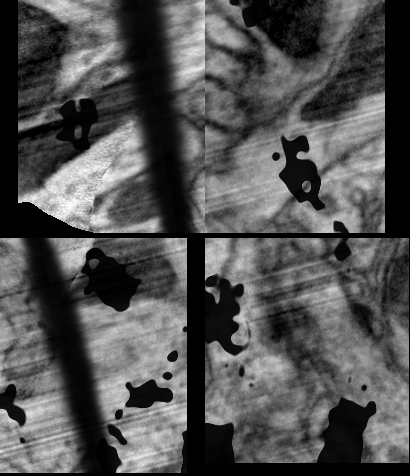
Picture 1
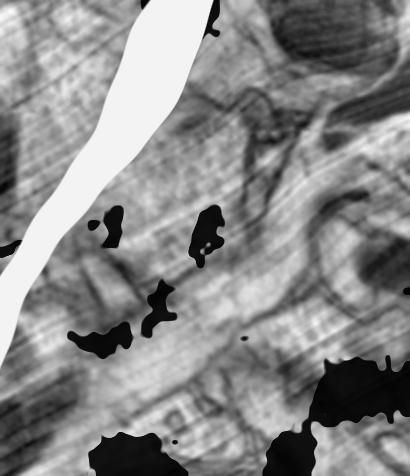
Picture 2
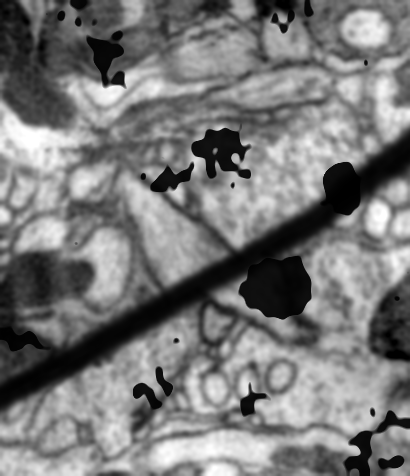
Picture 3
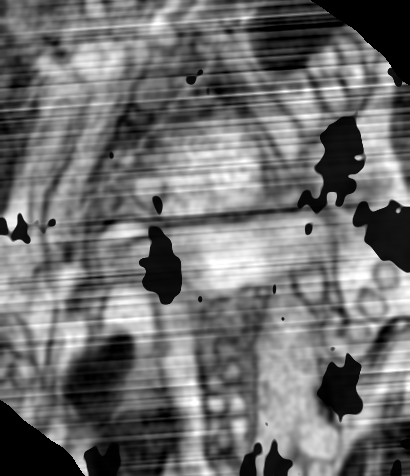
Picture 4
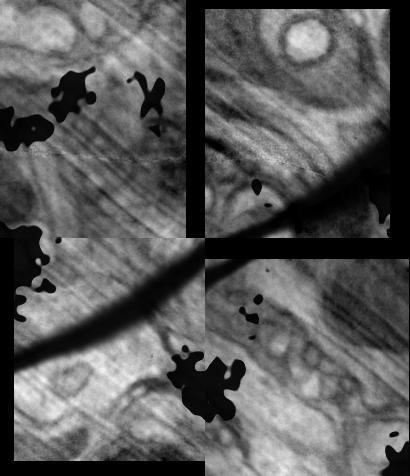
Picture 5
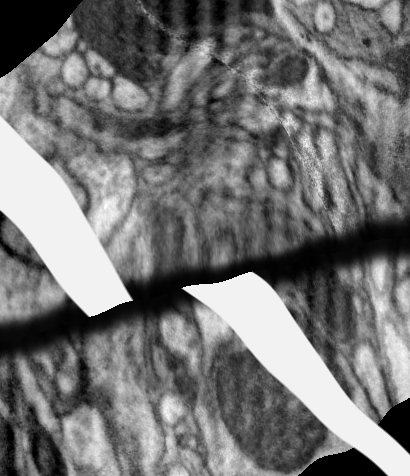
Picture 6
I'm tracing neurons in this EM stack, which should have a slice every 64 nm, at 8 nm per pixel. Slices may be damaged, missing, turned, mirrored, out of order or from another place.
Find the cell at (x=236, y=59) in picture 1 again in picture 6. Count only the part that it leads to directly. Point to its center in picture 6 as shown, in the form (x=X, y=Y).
(x=97, y=89)

